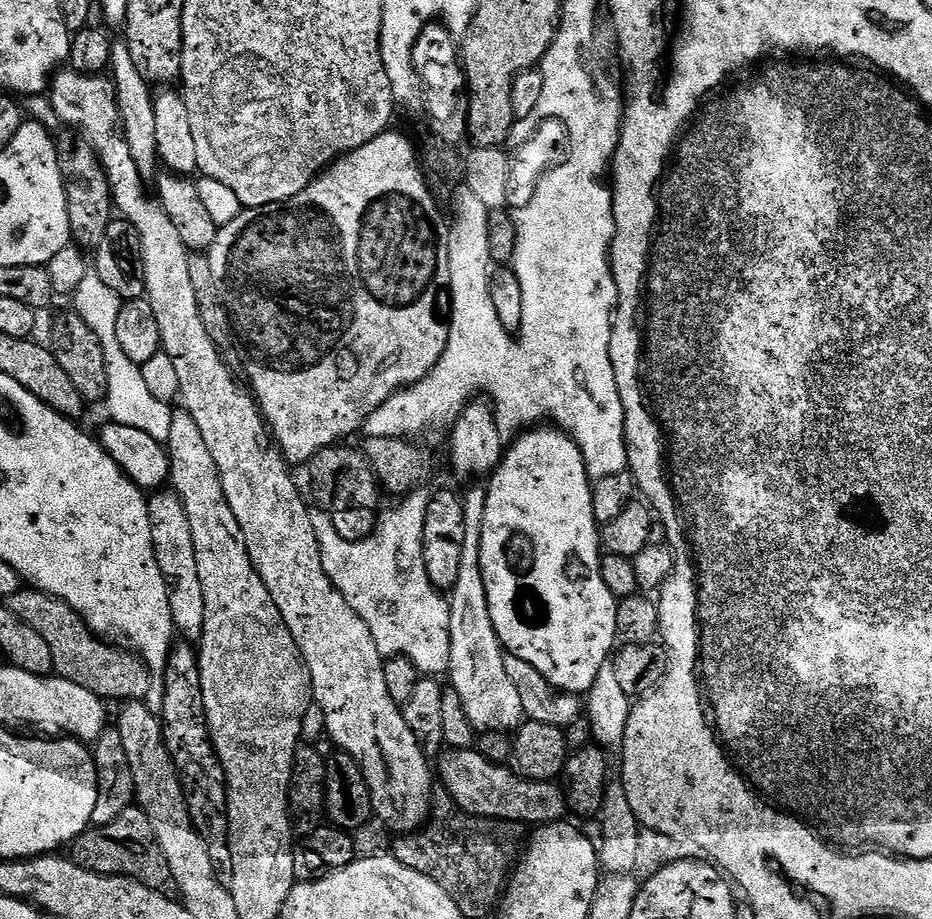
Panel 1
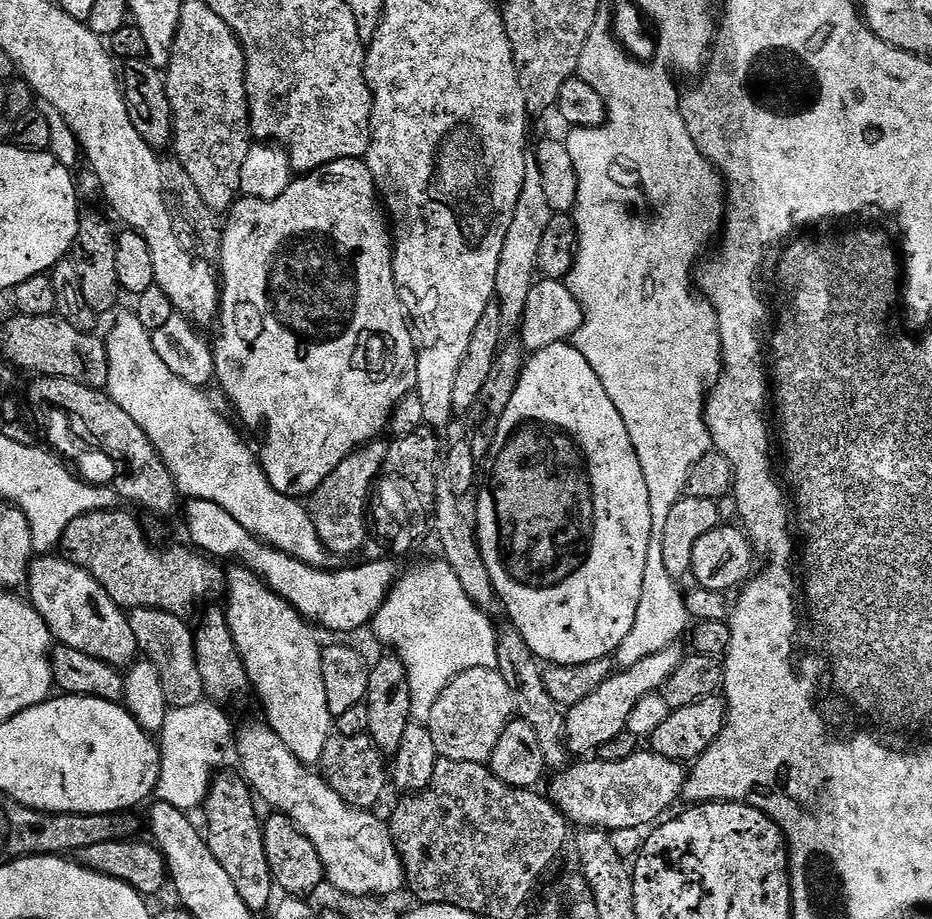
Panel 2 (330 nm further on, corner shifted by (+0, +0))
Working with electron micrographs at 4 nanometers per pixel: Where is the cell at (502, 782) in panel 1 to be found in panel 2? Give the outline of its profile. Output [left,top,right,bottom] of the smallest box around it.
[550,750,684,833]

